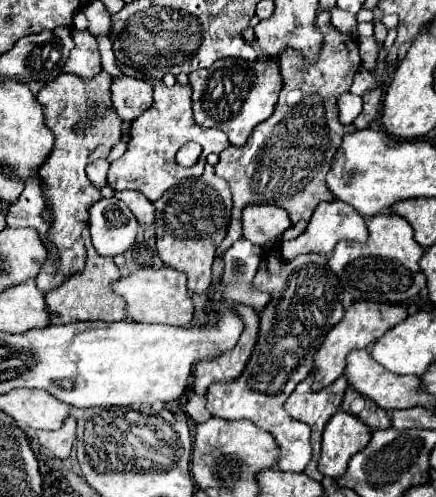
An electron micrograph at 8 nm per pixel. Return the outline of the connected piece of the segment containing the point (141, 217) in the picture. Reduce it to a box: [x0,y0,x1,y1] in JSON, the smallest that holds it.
[114,190,156,224]

